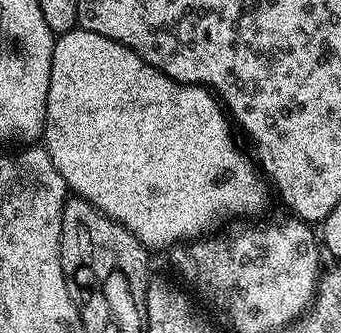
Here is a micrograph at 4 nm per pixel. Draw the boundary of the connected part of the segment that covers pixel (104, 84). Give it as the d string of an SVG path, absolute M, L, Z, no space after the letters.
M74 27L56 39L51 55L51 77L49 78L49 94L47 95L47 126L41 137L49 158L67 183L68 189L78 199L88 200L94 208L99 209L111 220L115 220L125 230L129 230L142 243L144 248L164 248L170 250L184 242L198 240L214 233L222 220L235 220L238 216L255 216L267 204L267 188L264 177L257 167L256 161L246 156L239 149L235 136L231 133L232 121L225 111L224 105L217 99L212 89L201 84L179 84L169 78L159 68L145 62L133 50L129 50L121 42L113 42L113 38L105 38L101 34L93 34L81 27Z

